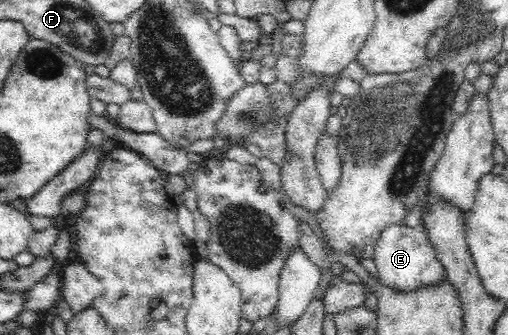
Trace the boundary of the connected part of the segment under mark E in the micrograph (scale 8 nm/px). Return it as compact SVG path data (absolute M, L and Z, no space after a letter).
M393 224L385 228L375 247L373 260L379 270L378 279L381 284L399 293L409 293L427 287L428 284L443 282L446 276L444 267L430 244L426 230L421 225L409 228L401 224Z

